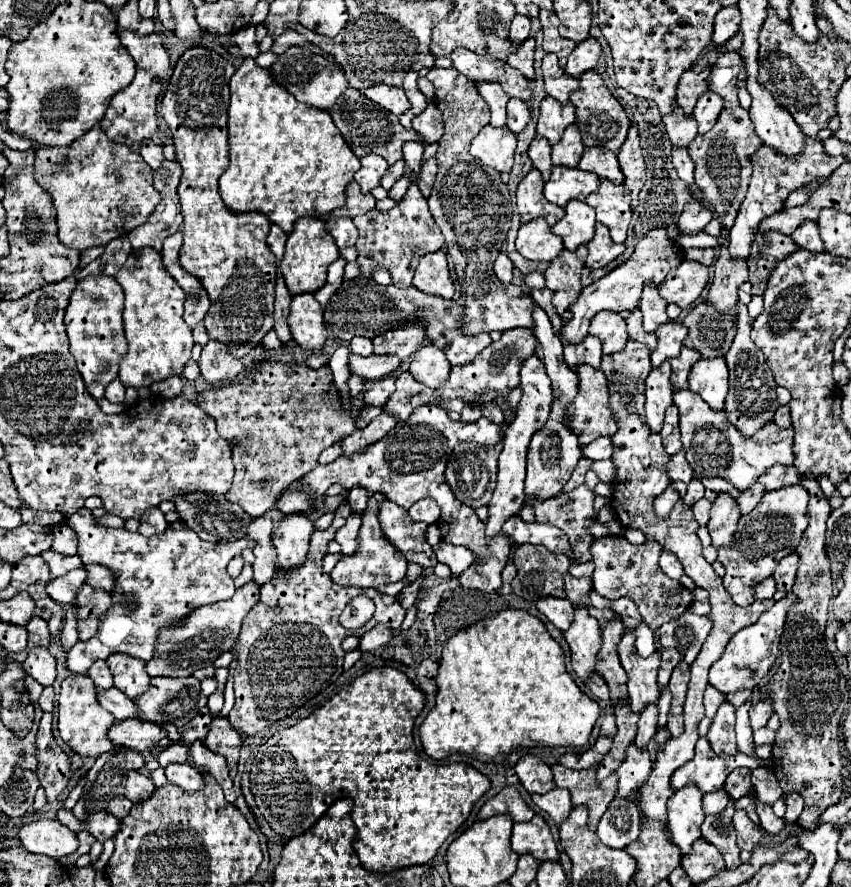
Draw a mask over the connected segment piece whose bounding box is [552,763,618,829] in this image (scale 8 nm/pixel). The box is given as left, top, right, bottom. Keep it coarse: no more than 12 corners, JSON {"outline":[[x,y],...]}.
{"outline":[[552,765],[556,787],[572,805],[586,805],[596,829],[618,793],[618,775],[596,781],[596,767],[574,771]]}

